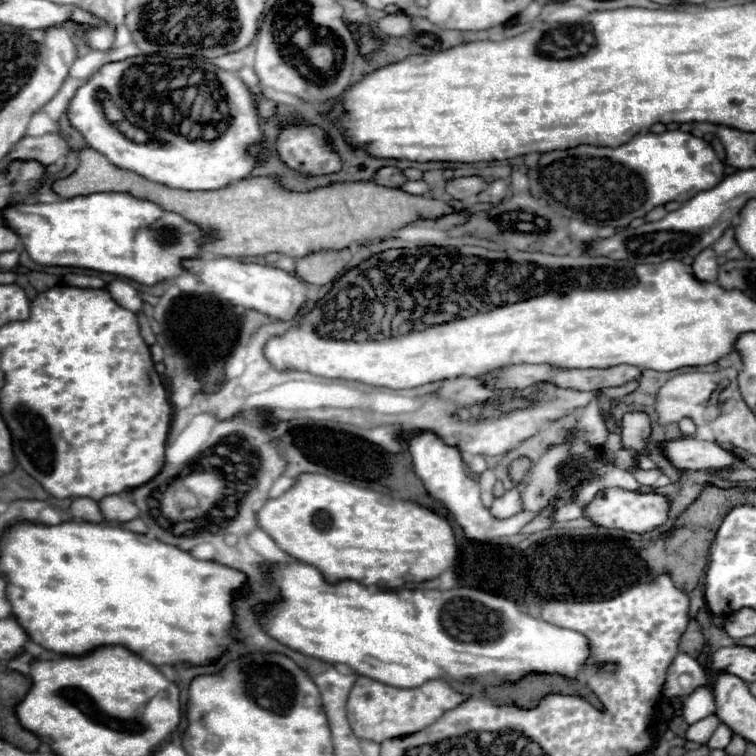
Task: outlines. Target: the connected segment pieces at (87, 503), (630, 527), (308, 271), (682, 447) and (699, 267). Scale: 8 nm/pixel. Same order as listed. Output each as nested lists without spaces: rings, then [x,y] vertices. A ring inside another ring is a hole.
[[[86,497],[72,499],[72,505],[68,511],[72,513],[74,519],[80,519],[80,521],[88,521],[88,523],[102,521],[102,513],[98,509],[98,503],[92,499],[86,499]]]
[[[610,487],[608,491],[604,491],[604,495],[596,495],[596,499],[592,499],[588,505],[584,505],[582,515],[586,519],[590,519],[596,527],[604,527],[604,529],[620,529],[620,531],[628,531],[628,533],[650,533],[654,529],[658,529],[660,525],[664,525],[668,521],[668,511],[672,507],[672,497],[670,495],[662,495],[656,491],[624,491],[622,487]]]
[[[320,251],[296,261],[296,275],[310,285],[330,285],[334,283],[350,265],[350,251]]]
[[[682,437],[664,445],[666,457],[678,469],[732,469],[738,461],[736,453],[722,449],[718,443],[698,441],[694,437]]]
[[[708,247],[700,255],[696,255],[692,263],[692,271],[700,281],[716,281],[718,275],[718,263],[716,263],[716,253]]]

